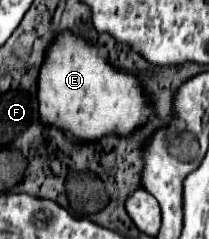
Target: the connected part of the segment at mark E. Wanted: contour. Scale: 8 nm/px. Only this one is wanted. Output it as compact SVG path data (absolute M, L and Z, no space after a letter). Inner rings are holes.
M61 35L53 51L49 51L49 63L41 69L39 111L49 123L61 123L61 127L73 131L79 141L95 141L111 131L129 135L149 119L151 105L141 95L141 87L133 75L109 65L91 43L73 35Z

